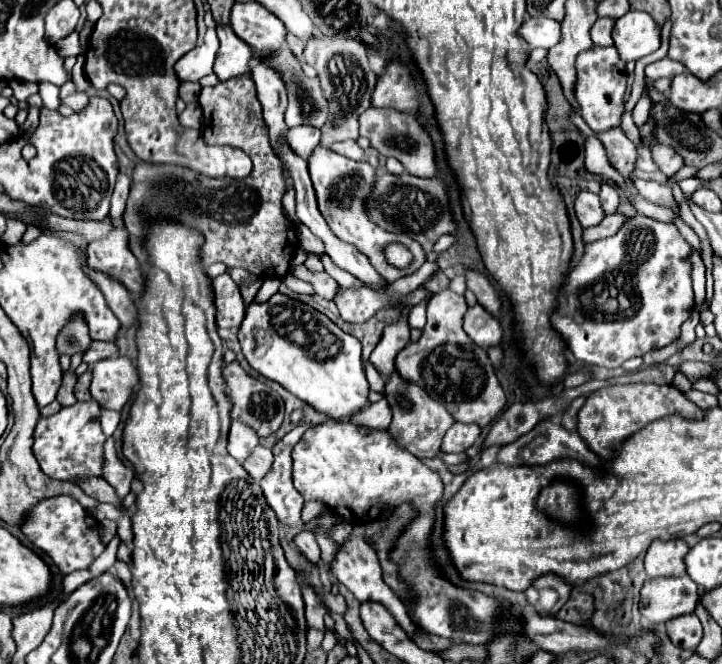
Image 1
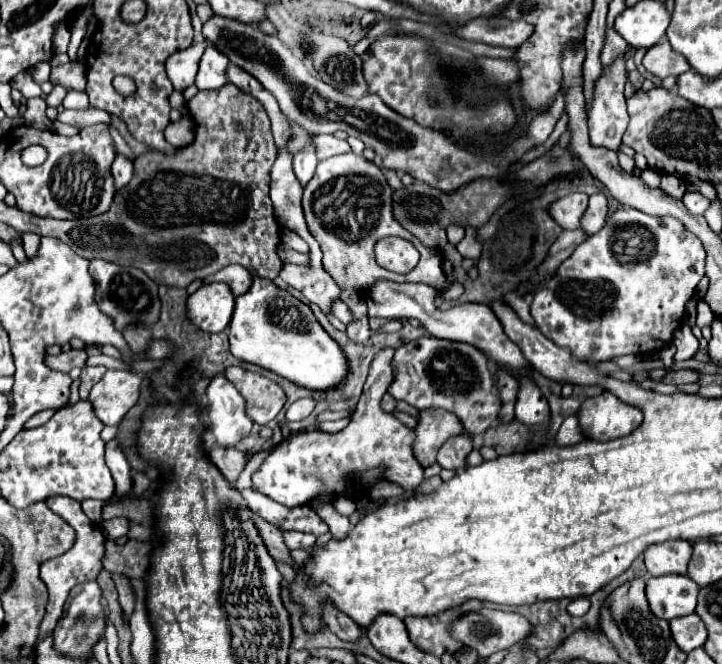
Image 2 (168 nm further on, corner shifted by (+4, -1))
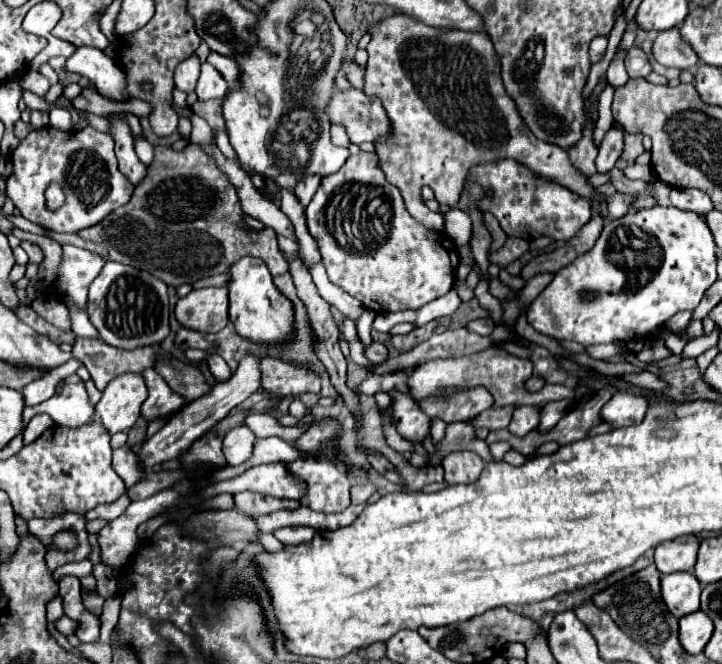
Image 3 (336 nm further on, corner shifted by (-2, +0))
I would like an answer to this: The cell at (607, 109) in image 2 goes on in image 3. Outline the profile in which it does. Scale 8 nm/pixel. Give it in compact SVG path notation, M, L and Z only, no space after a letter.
M611 129L601 147L599 147L599 155L597 155L597 173L609 173L613 167L615 167L615 161L619 159L621 155L621 149L623 149L623 131L621 129Z

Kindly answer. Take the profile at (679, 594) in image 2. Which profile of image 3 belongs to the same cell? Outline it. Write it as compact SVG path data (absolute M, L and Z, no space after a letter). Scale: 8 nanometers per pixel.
M671 573L661 575L661 591L669 611L675 617L699 611L701 583L693 573Z

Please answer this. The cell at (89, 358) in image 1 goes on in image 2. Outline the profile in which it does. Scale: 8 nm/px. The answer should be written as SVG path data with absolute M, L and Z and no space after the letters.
M65 350L59 356L47 356L47 366L59 372L69 372L71 368L83 368L87 364L87 350Z

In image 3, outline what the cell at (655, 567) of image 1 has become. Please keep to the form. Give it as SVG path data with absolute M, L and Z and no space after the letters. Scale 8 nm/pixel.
M695 535L665 541L655 549L655 565L665 575L677 571L693 571L697 563L697 549L699 539Z

